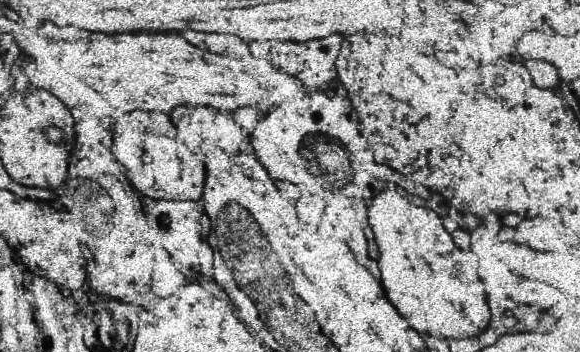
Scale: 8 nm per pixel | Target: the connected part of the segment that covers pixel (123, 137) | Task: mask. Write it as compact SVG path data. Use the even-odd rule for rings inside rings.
M121 115L121 117L115 117L113 119L113 155L115 159L127 169L129 173L129 181L131 185L151 197L151 199L195 199L199 201L201 199L201 187L203 187L203 177L205 177L205 171L203 171L203 159L195 153L191 153L181 141L175 141L171 137L165 137L165 135L157 135L157 133L141 133L141 131L135 131L129 123L127 123L127 117Z

